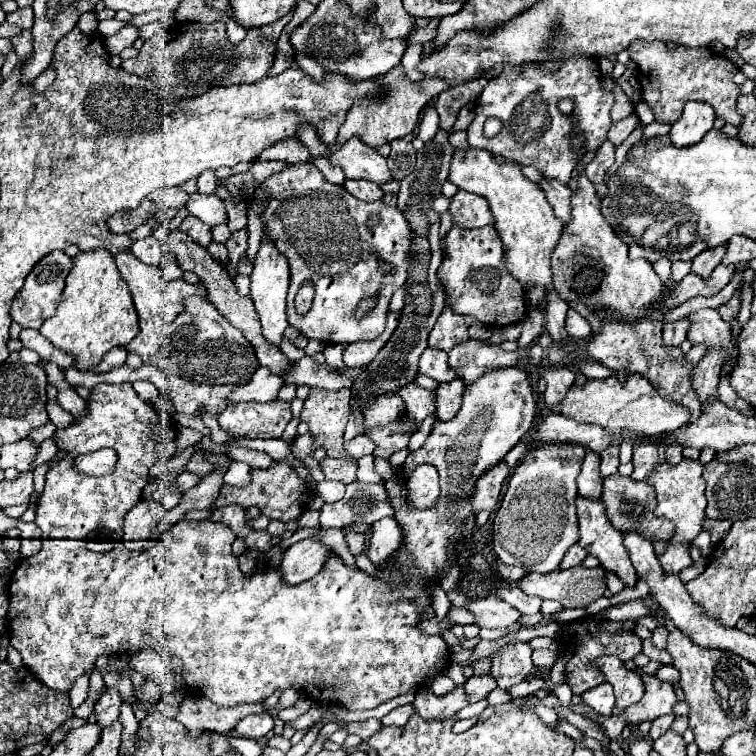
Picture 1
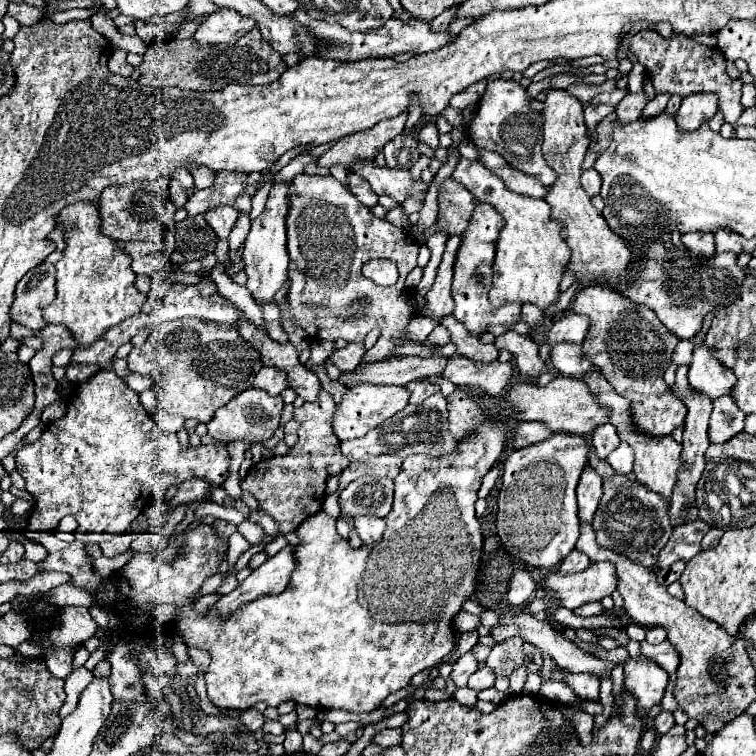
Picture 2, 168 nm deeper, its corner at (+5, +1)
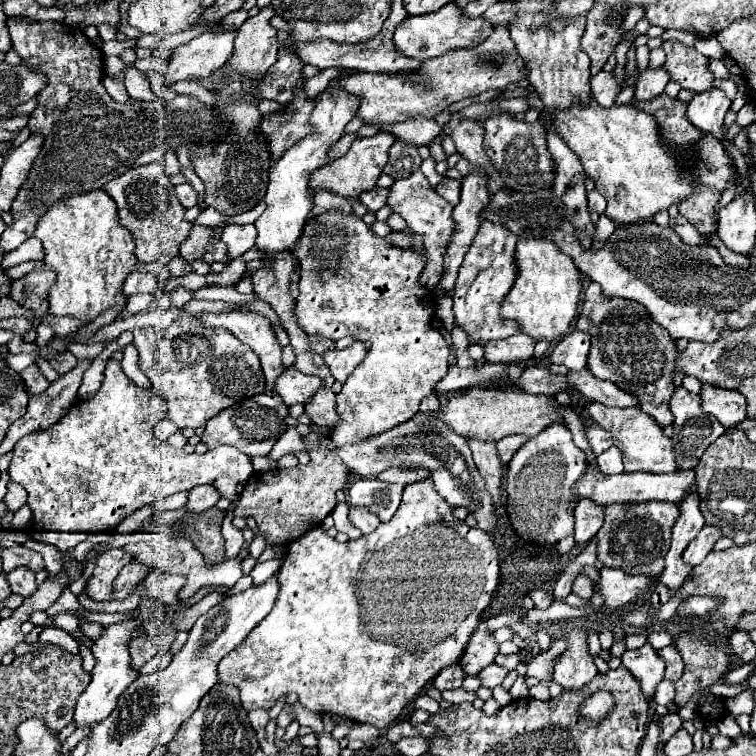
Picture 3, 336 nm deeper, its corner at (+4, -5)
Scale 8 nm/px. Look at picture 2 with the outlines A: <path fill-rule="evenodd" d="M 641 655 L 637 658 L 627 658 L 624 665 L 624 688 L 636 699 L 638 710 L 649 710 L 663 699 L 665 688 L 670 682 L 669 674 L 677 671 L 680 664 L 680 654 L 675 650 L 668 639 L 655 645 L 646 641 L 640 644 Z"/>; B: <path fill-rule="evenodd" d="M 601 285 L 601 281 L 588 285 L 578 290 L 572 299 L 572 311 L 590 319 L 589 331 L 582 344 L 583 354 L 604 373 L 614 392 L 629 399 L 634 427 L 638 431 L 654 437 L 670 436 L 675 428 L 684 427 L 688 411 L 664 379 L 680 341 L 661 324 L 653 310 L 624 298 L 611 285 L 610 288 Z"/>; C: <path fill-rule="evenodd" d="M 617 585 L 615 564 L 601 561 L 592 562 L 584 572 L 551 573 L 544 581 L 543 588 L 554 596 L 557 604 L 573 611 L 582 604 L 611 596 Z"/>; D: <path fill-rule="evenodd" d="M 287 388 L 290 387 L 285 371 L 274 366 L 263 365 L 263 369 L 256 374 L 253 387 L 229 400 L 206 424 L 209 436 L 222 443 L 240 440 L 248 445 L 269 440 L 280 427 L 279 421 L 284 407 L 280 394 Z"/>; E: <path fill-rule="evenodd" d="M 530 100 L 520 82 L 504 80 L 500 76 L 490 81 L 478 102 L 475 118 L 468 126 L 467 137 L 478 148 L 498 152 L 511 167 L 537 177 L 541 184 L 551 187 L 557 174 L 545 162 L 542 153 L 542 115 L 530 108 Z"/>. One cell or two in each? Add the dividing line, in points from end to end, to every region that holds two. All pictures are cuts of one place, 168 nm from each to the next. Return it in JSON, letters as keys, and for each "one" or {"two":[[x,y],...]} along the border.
{"A":{"two":[[641,655],[648,656],[669,673]]},"B":"one","C":"one","D":{"two":[[253,387],[258,387],[271,395],[279,396]]},"E":"one"}

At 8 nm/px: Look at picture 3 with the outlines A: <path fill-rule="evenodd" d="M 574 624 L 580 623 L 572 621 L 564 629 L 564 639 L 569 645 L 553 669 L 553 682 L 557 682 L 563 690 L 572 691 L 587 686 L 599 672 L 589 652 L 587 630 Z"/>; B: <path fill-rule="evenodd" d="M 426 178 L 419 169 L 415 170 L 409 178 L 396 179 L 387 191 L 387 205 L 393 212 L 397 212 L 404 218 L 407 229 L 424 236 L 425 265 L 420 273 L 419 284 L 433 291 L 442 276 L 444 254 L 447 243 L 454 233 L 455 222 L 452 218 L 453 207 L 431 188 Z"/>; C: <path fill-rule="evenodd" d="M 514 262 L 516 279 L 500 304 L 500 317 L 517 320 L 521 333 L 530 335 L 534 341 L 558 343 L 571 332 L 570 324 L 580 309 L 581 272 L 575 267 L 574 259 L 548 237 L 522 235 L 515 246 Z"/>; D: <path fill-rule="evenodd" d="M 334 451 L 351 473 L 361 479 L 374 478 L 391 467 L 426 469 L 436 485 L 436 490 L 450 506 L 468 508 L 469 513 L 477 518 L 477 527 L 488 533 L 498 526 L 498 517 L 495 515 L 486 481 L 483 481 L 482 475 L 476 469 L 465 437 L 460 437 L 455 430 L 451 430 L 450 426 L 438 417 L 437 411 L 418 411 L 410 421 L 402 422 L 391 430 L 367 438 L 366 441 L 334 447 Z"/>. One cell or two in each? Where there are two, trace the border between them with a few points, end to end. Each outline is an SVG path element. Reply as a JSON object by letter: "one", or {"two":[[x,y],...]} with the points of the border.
{"A":"one","B":"one","C":"one","D":"one"}

